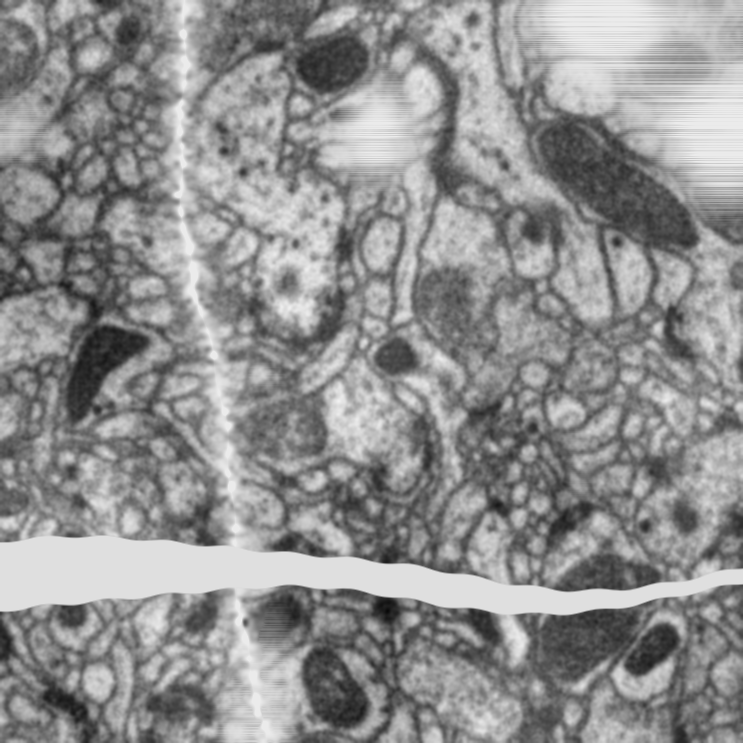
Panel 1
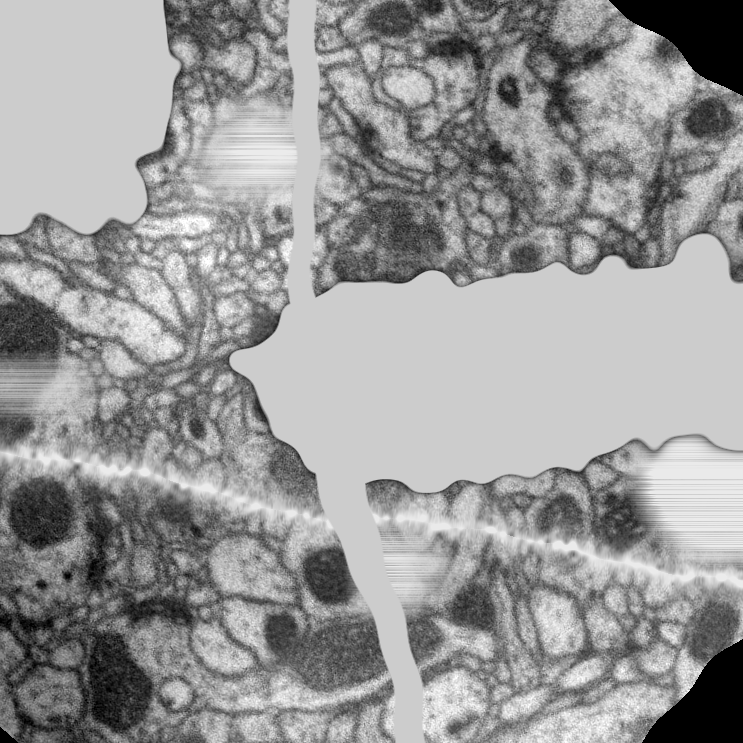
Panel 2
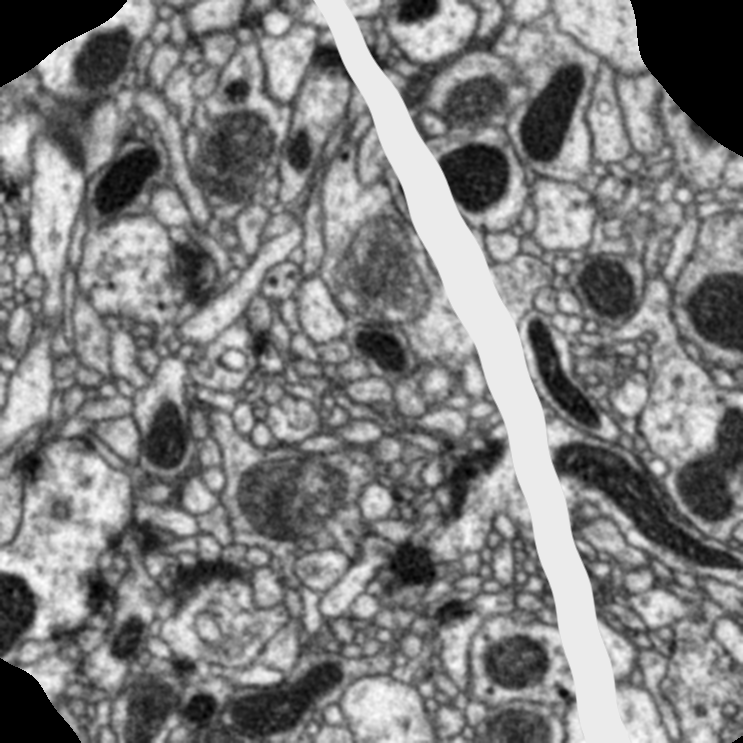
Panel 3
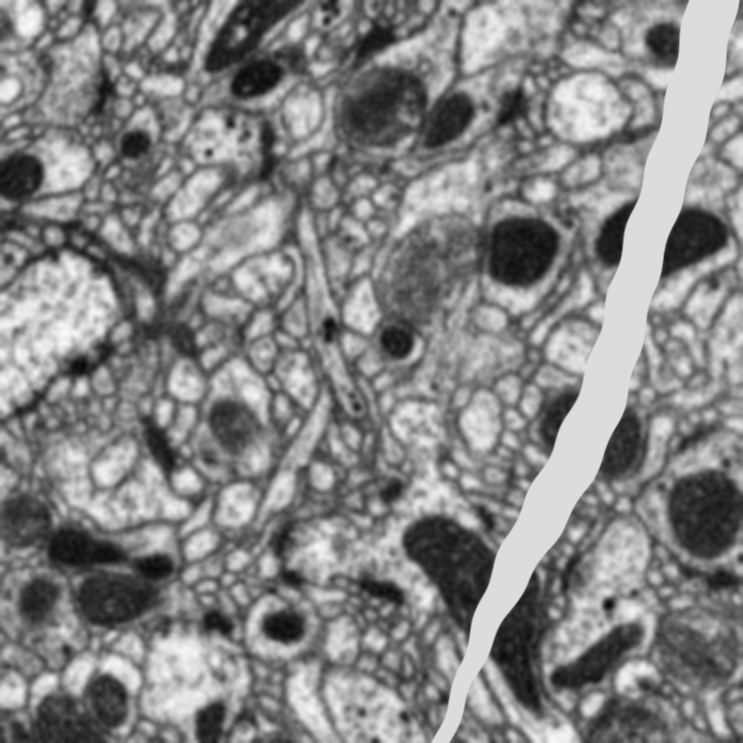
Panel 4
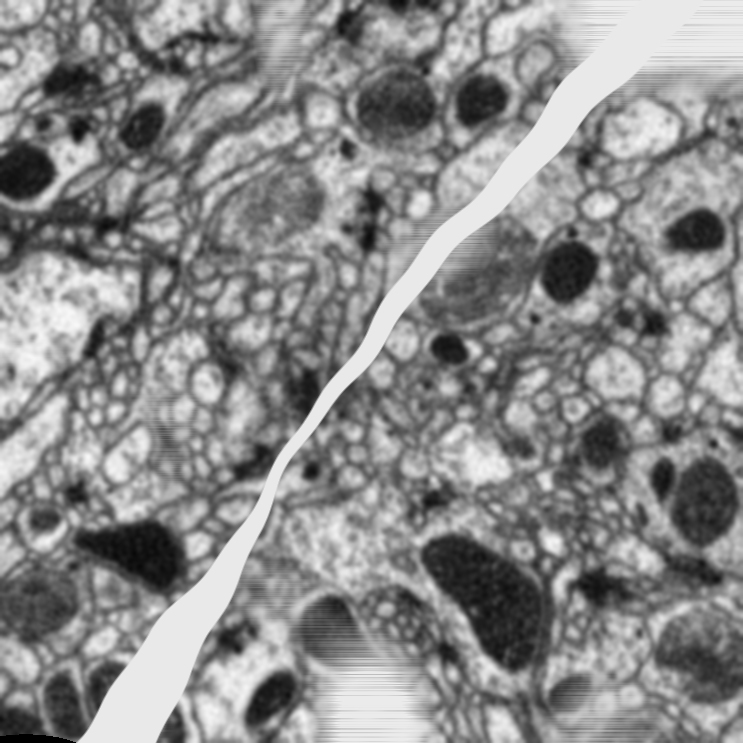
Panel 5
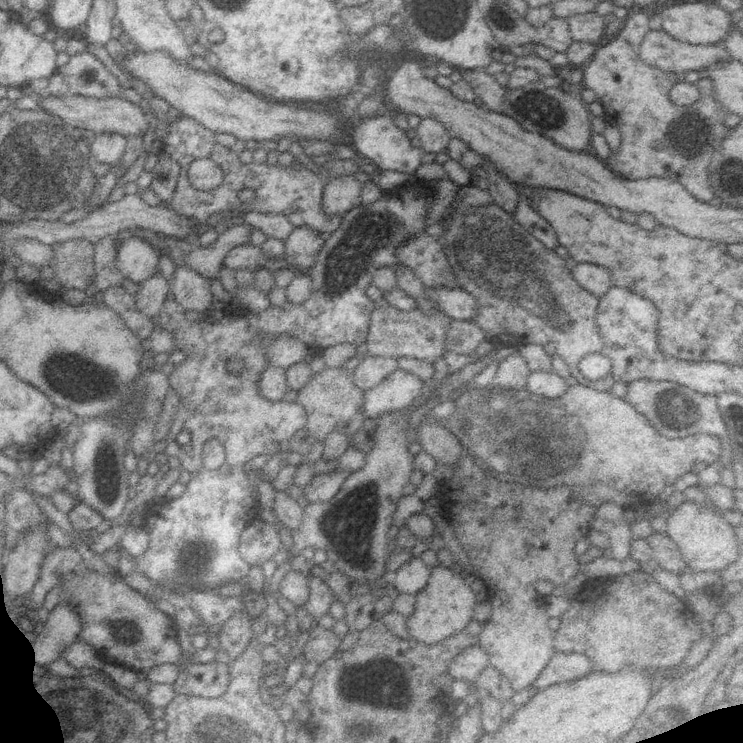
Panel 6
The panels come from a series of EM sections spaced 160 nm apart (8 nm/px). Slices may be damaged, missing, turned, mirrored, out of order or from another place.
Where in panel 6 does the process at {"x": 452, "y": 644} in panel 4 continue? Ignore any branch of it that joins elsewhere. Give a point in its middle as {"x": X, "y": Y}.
{"x": 64, "y": 624}

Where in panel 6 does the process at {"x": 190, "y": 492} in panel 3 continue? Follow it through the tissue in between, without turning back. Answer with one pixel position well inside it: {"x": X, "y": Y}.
{"x": 300, "y": 251}

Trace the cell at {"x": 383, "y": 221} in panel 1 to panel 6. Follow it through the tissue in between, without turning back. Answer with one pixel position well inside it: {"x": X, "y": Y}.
{"x": 400, "y": 391}

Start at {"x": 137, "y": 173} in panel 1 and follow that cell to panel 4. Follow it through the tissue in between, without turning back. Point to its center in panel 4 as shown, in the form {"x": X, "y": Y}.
{"x": 76, "y": 87}

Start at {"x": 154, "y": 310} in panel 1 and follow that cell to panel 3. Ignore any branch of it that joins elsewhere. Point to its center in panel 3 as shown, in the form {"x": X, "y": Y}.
{"x": 161, "y": 412}

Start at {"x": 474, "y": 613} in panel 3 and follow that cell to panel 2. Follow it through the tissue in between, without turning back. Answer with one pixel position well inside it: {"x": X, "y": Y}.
{"x": 199, "y": 116}

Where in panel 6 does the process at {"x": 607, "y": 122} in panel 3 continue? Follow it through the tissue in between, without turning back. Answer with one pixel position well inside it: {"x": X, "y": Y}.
{"x": 567, "y": 668}

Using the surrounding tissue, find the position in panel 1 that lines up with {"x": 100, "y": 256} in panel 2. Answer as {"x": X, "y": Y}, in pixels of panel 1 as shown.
{"x": 454, "y": 652}

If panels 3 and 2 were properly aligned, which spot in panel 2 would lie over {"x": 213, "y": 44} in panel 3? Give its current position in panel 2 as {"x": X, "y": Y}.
{"x": 621, "y": 651}

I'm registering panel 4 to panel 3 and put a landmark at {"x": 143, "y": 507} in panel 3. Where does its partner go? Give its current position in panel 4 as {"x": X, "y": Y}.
{"x": 113, "y": 356}

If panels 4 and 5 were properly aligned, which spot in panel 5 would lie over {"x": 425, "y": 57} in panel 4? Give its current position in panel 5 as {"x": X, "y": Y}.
{"x": 431, "y": 54}

